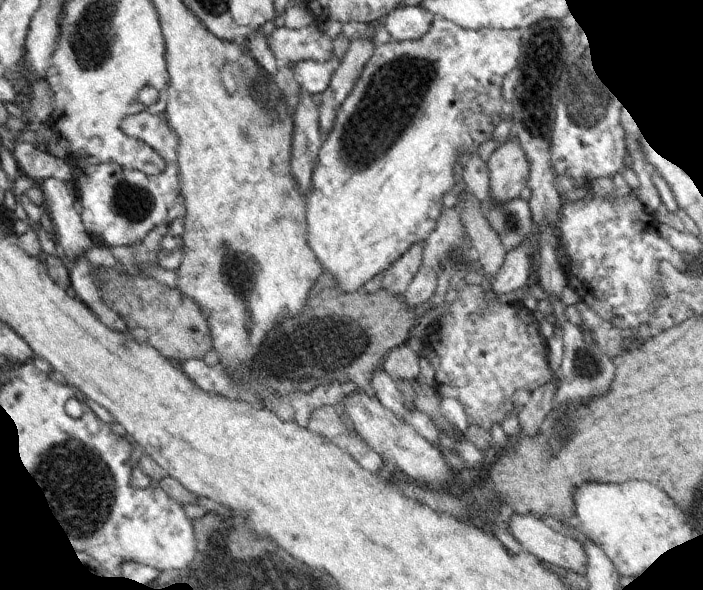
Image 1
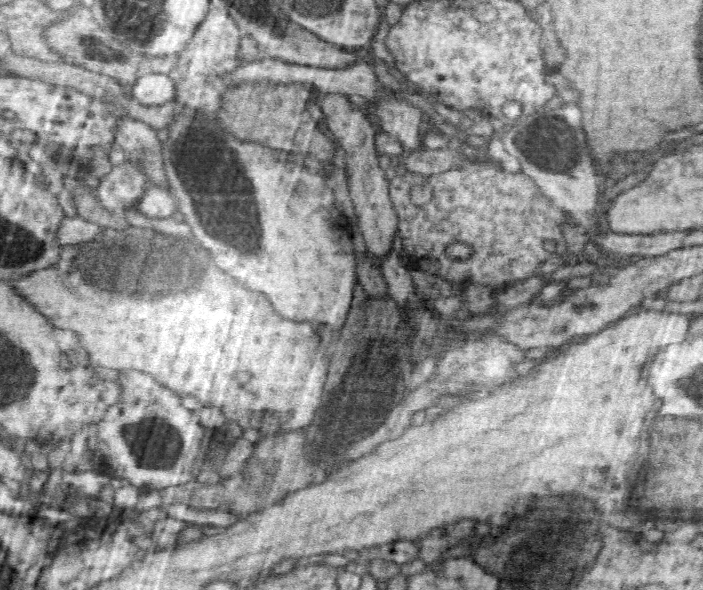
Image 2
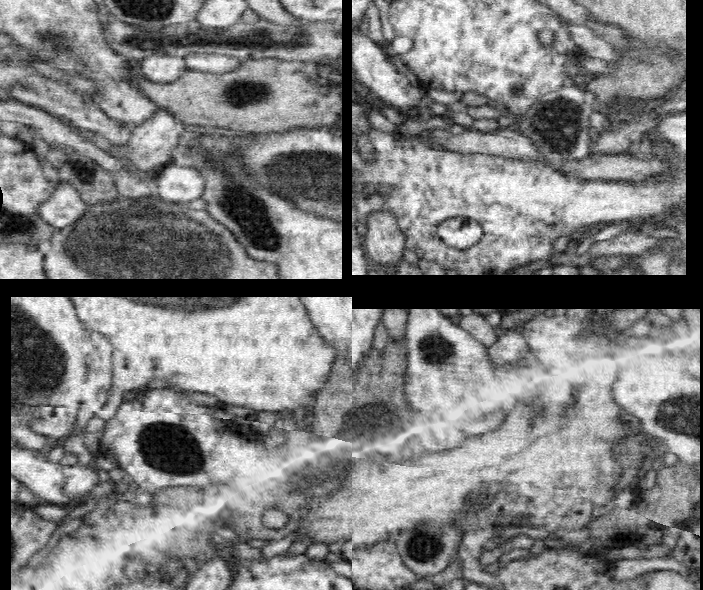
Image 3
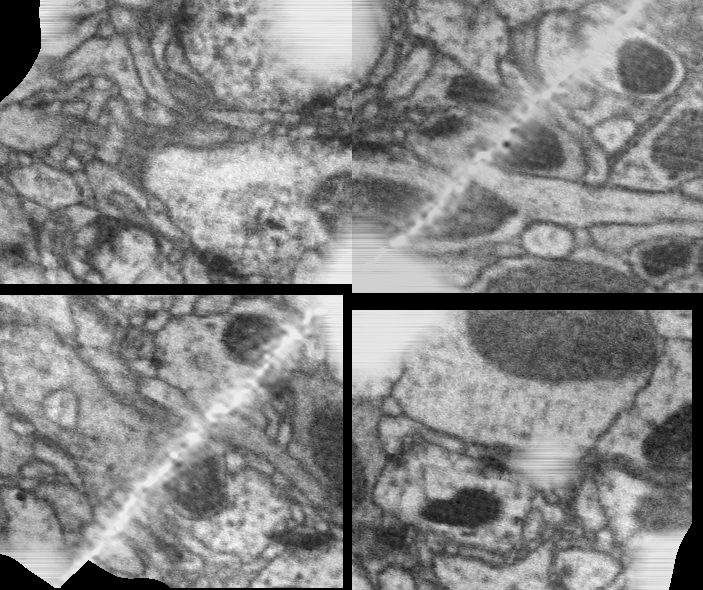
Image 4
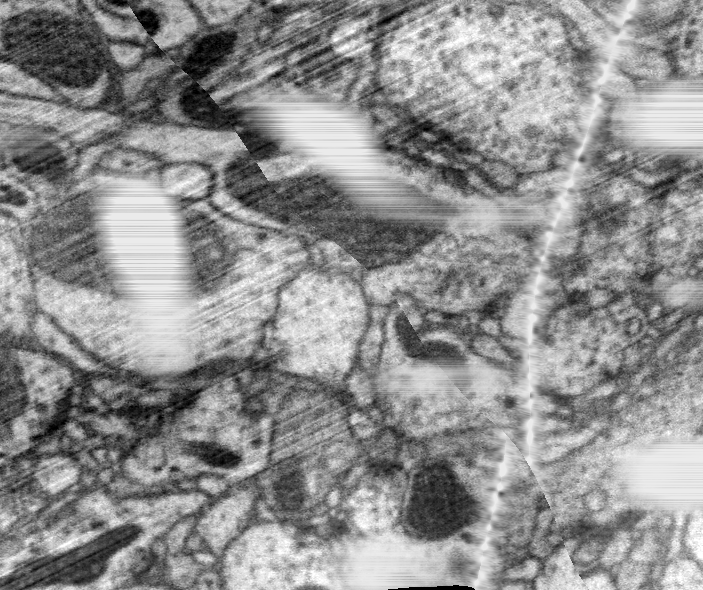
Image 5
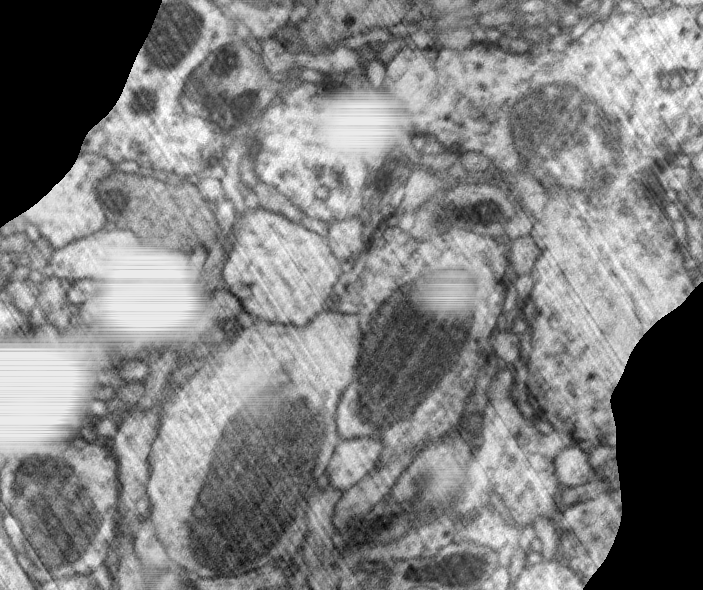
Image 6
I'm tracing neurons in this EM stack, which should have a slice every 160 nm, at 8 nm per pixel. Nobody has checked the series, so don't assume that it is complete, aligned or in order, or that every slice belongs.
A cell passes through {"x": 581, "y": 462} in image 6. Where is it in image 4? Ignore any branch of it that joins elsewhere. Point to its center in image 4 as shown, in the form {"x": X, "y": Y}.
{"x": 408, "y": 73}

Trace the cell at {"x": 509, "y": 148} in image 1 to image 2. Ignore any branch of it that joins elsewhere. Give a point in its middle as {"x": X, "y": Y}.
{"x": 368, "y": 188}

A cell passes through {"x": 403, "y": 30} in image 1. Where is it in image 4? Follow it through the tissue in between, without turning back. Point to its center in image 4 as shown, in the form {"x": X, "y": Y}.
{"x": 614, "y": 136}

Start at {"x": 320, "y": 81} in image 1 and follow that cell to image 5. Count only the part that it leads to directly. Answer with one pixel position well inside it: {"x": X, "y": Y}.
{"x": 188, "y": 181}

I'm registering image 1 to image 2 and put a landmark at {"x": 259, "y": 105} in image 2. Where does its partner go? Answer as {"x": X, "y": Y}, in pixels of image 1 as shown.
{"x": 460, "y": 115}

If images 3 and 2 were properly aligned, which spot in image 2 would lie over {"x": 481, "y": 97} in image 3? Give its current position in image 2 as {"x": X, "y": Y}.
{"x": 477, "y": 119}

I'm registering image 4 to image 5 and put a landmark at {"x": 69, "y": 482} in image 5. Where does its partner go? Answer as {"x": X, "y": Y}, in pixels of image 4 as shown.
{"x": 556, "y": 575}

